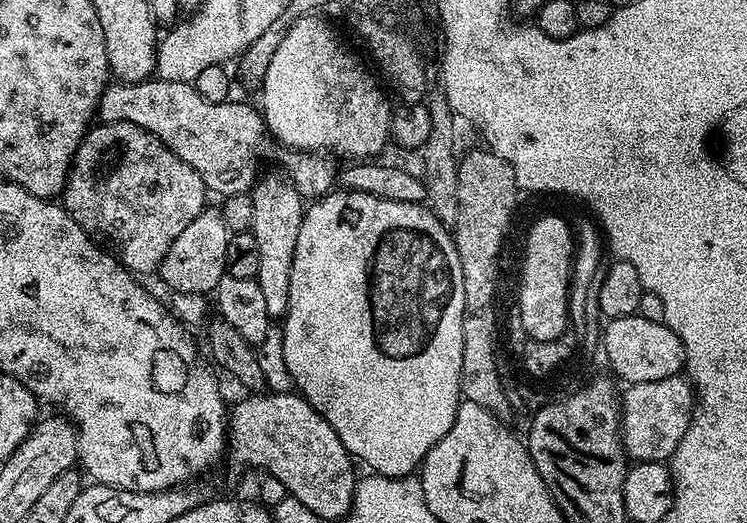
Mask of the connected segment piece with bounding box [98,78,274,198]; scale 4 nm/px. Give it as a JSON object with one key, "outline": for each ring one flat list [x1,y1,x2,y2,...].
{"outline":[[149,78,109,83,100,99,98,120,101,124,133,124,146,130,182,158,202,178,209,193,217,192,220,198,248,192,258,179,260,163,271,154,274,145,259,107,206,102,192,82]]}

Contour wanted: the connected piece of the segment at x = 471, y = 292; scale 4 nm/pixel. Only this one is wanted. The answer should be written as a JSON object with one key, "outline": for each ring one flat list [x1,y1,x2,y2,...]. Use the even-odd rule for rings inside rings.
{"outline":[[491,150,472,152,461,159,457,166,458,208,454,225,454,239,458,258,462,262,462,286,464,287,464,306,468,312,483,312,496,296,496,283,500,280,500,247,504,244,504,235,508,232,508,223,512,220,512,211,516,208,516,170,498,153]]}

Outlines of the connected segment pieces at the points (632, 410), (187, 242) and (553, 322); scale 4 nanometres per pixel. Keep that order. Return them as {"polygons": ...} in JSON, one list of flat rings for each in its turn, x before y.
{"polygons":[[[683,375,662,378,658,382,638,382,628,384,620,396,620,442,624,446,625,453,633,461,643,462,655,460,667,461,674,454,678,442,686,434,686,430,692,425,694,415,694,385,691,380]],[[208,206,204,211,178,234,174,246,166,250,166,258,162,258,158,276,164,279,164,284,176,294,208,294,215,293,218,282,226,274,226,246,229,230,219,207]],[[544,216,524,244,524,269,520,272,520,324,528,340,549,340,569,331,568,299,573,277,574,232,560,216]]]}

